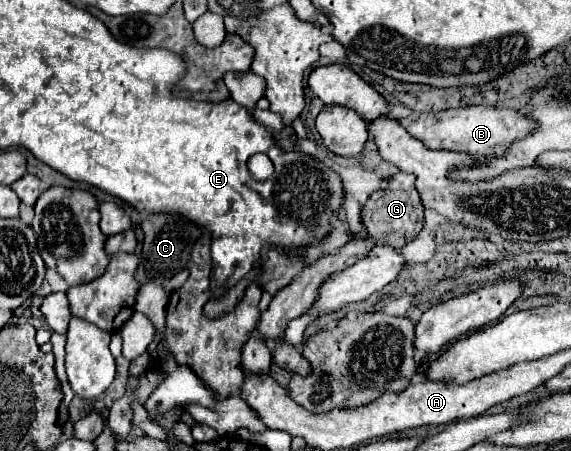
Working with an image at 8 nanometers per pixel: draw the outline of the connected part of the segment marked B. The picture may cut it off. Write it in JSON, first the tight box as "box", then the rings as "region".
{"box":[399,106,537,158],"region":[[[469,106],[469,108],[455,108],[437,114],[413,112],[407,120],[399,120],[399,122],[415,138],[423,140],[427,148],[463,152],[479,158],[503,156],[513,142],[529,136],[537,126],[535,120],[525,116],[523,112],[511,108],[493,108],[493,106]]]}

